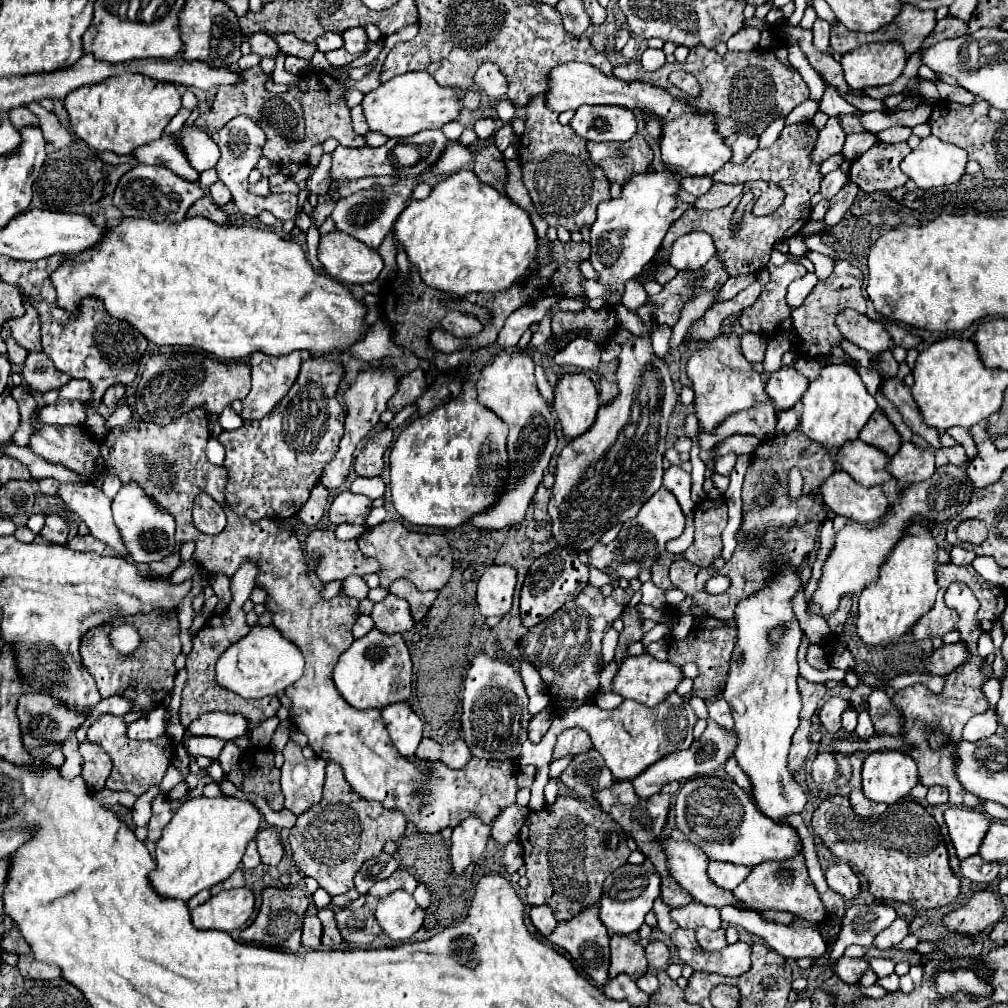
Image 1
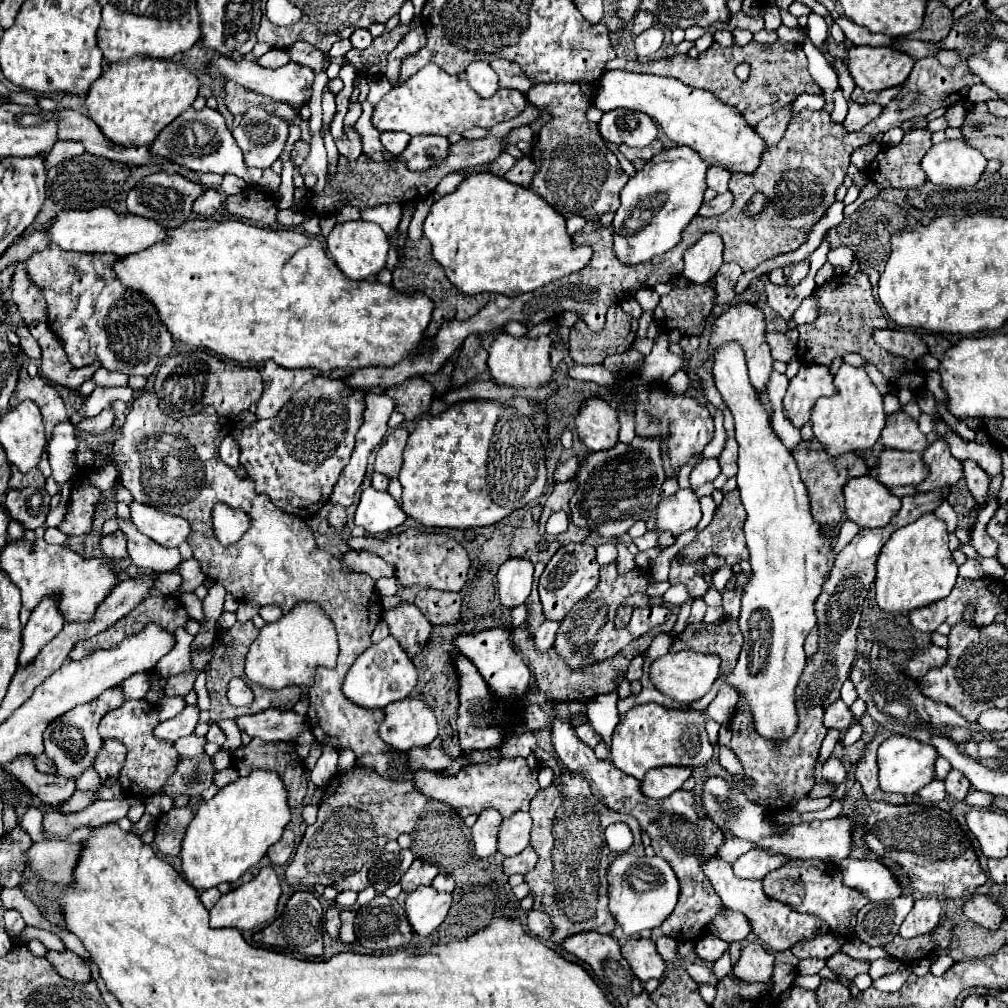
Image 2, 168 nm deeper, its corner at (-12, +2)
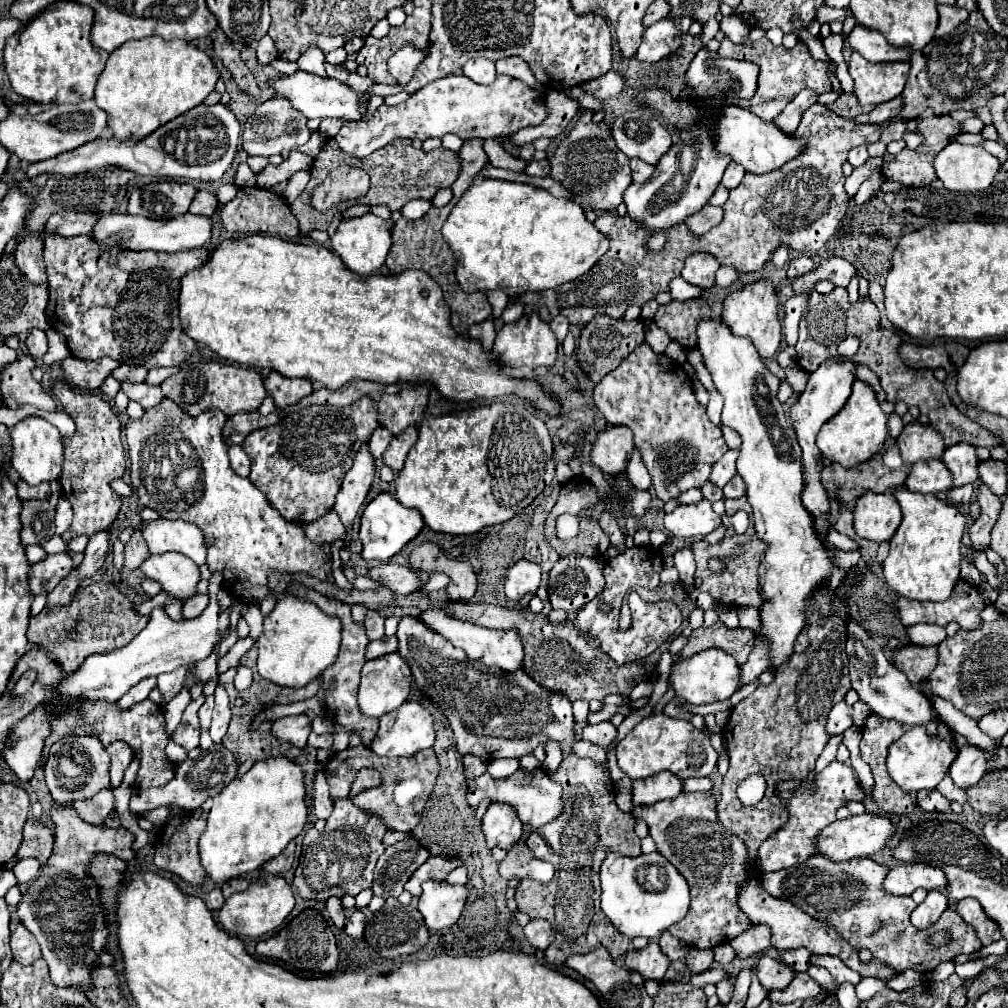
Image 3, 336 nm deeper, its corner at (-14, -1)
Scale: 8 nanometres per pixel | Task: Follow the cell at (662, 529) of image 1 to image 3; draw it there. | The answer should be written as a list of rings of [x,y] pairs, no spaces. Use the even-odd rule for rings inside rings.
[[[702,500],[698,504],[678,504],[672,512],[664,514],[664,528],[672,536],[682,538],[710,534],[720,522],[720,516],[712,510],[712,504],[708,500]]]

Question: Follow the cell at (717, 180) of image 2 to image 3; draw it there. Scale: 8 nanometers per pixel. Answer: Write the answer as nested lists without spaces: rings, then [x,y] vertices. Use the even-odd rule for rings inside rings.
[[[730,162],[728,168],[726,168],[726,172],[724,172],[722,186],[726,186],[726,188],[736,188],[736,186],[740,184],[740,180],[744,178],[744,174],[746,174],[746,170],[744,170],[740,164]]]

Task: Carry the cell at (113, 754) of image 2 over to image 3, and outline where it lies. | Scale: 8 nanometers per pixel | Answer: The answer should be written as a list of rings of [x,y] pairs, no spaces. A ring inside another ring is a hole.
[[[114,742],[106,750],[110,754],[110,782],[112,782],[112,788],[116,788],[116,786],[120,786],[122,776],[124,776],[124,770],[132,762],[134,752],[124,742]]]

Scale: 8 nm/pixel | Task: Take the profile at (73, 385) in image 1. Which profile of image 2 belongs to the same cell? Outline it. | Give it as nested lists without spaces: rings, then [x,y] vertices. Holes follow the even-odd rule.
[[[100,367],[94,373],[94,381],[98,387],[116,387],[116,385],[128,385],[128,375],[124,373],[116,373],[116,371],[108,371],[104,367]]]

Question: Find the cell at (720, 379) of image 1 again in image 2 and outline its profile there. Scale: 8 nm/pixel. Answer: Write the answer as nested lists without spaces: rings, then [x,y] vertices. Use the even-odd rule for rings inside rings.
[[[740,301],[736,305],[728,307],[726,313],[716,317],[716,321],[712,325],[712,335],[710,335],[710,349],[716,351],[720,347],[720,343],[724,343],[724,341],[740,341],[744,345],[750,381],[764,395],[766,383],[768,383],[768,377],[772,371],[772,355],[770,355],[770,347],[766,343],[766,321],[764,321],[762,309],[758,309],[756,305],[752,305],[748,301]]]

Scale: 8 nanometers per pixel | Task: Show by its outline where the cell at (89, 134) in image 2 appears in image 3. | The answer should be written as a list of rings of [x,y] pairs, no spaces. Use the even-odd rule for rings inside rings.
[[[246,162],[240,163],[238,166],[234,184],[237,187],[252,187],[255,186],[255,173],[250,169]]]

